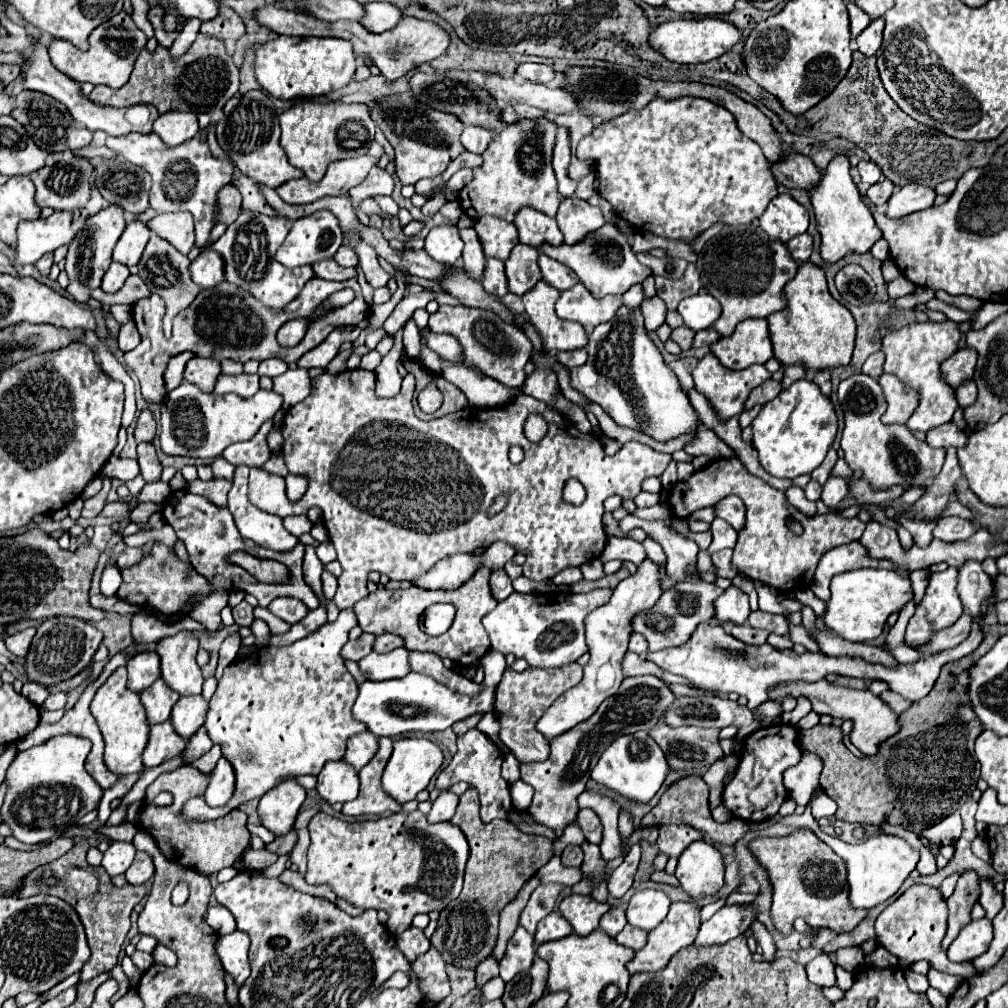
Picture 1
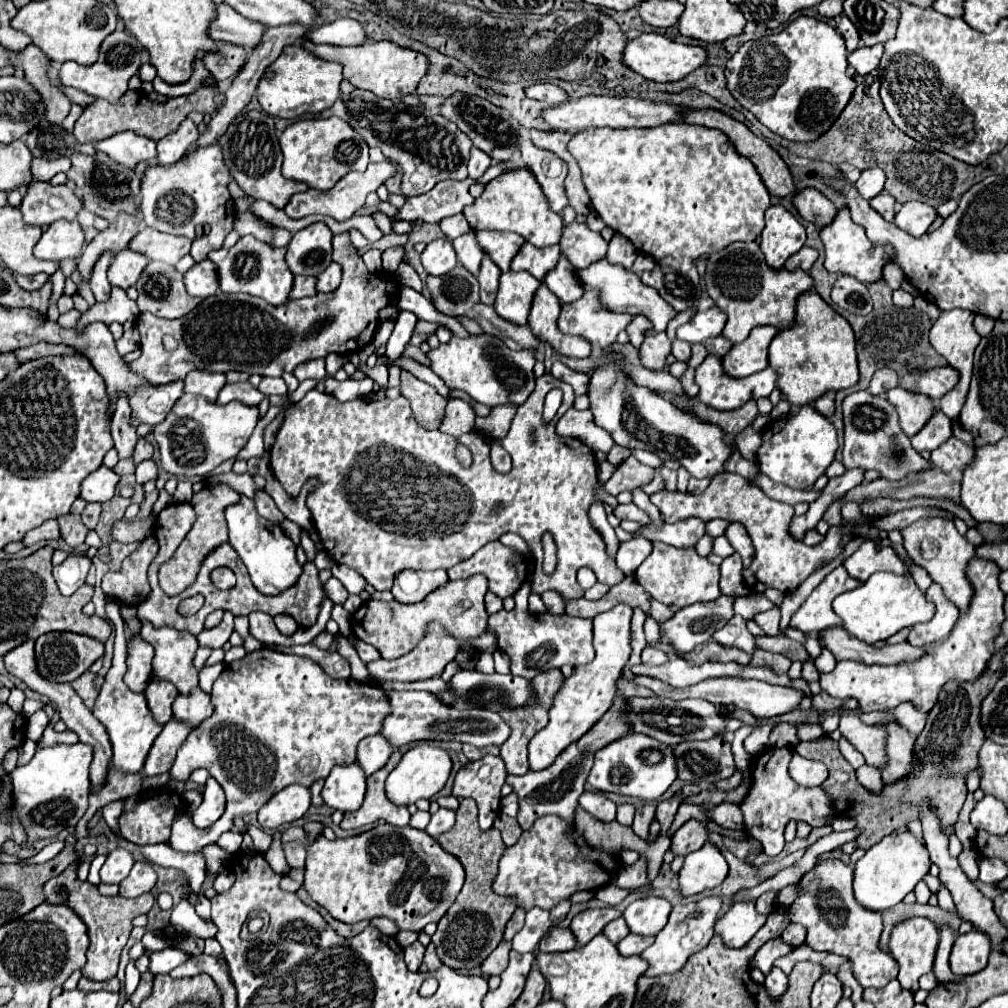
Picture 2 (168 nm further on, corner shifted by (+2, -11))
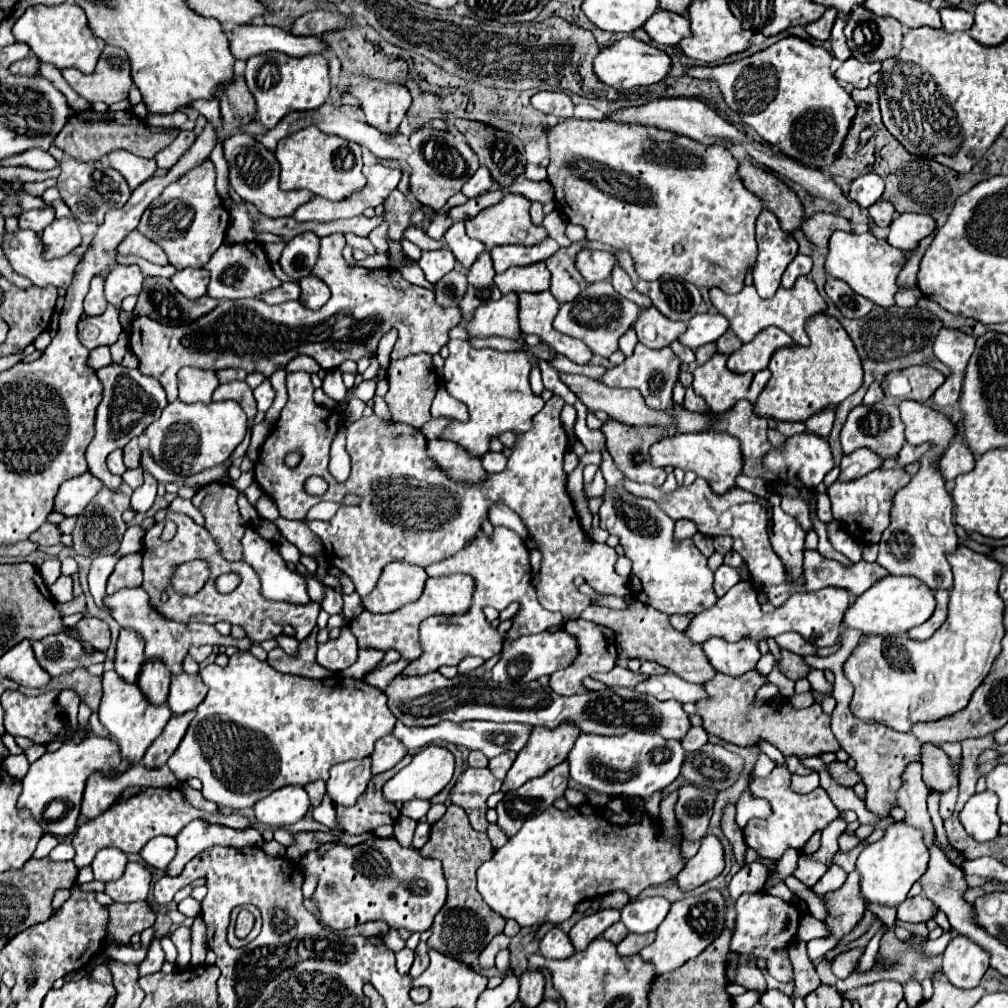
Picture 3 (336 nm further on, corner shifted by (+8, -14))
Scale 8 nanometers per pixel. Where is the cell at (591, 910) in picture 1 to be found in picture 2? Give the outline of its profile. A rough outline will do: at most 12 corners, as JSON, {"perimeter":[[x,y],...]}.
{"perimeter":[[615,907],[585,909],[571,921],[577,945],[587,945],[621,917]]}

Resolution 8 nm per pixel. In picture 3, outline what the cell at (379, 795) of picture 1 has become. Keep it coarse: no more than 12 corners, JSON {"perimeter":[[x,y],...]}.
{"perimeter":[[407,754],[389,772],[371,778],[349,808],[335,806],[347,834],[395,824],[399,810],[383,798],[383,784],[411,762]]}

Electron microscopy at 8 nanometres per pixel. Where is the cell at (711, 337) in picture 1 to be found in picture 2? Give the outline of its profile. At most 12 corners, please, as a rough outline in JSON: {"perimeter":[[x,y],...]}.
{"perimeter":[[721,335],[707,339],[707,353],[715,357],[731,349],[731,343]]}

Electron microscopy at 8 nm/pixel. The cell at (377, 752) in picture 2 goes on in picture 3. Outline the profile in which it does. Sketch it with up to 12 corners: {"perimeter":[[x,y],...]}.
{"perimeter":[[395,736],[381,738],[371,754],[373,774],[391,770],[407,754]]}

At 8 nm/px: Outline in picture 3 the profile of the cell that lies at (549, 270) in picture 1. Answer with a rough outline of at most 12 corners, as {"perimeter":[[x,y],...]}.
{"perimeter":[[584,241],[561,248],[545,264],[551,294],[571,302],[587,282],[575,268]]}

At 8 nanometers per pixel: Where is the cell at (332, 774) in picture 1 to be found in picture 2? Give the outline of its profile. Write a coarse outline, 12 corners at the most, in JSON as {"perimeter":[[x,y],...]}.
{"perimeter":[[341,765],[321,797],[339,811],[357,811],[365,795],[359,765]]}

